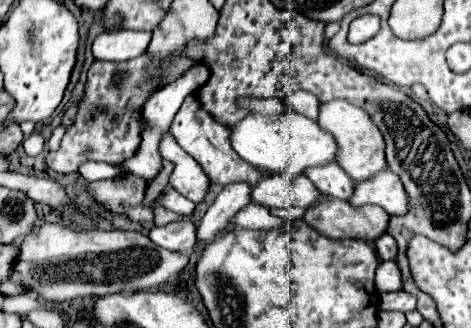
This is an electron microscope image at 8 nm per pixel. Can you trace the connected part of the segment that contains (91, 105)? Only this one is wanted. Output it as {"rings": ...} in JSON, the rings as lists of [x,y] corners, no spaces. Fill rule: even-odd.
{"rings":[[[148,52],[140,54],[138,58],[132,58],[128,62],[104,62],[96,60],[88,68],[88,78],[84,86],[84,94],[78,102],[78,114],[76,122],[66,130],[60,148],[56,152],[48,152],[46,164],[56,170],[56,172],[76,172],[78,166],[86,160],[96,160],[96,162],[106,162],[106,164],[122,164],[124,160],[132,158],[134,152],[140,146],[140,118],[142,118],[142,108],[146,100],[162,86],[160,80],[164,76],[164,68],[172,64],[172,58],[162,58],[156,60],[152,58],[154,64],[158,64],[158,72],[154,74],[152,64],[150,64]],[[124,72],[124,84],[120,88],[112,88],[112,74]]]}

